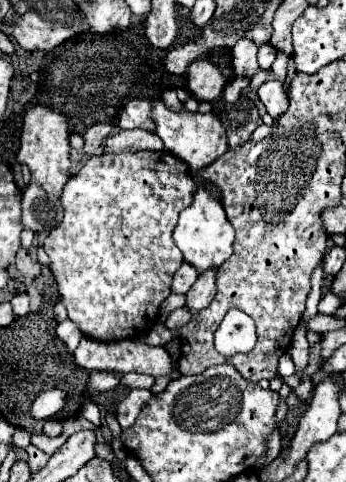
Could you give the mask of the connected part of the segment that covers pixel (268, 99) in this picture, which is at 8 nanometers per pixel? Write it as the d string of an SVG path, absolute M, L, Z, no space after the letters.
M269 79L259 87L259 99L261 103L267 107L267 113L277 119L279 115L283 115L289 107L289 99L287 93L283 89L283 83L279 79Z

